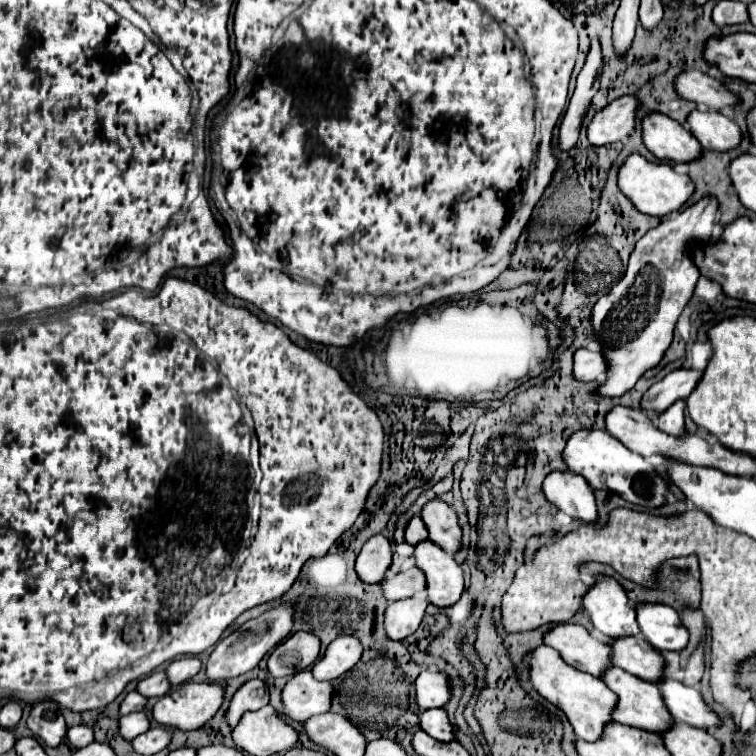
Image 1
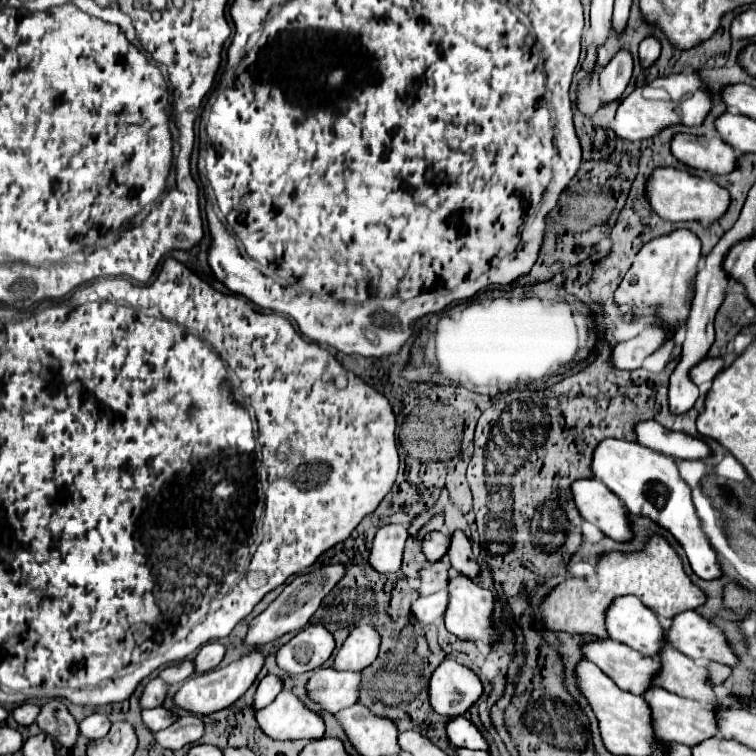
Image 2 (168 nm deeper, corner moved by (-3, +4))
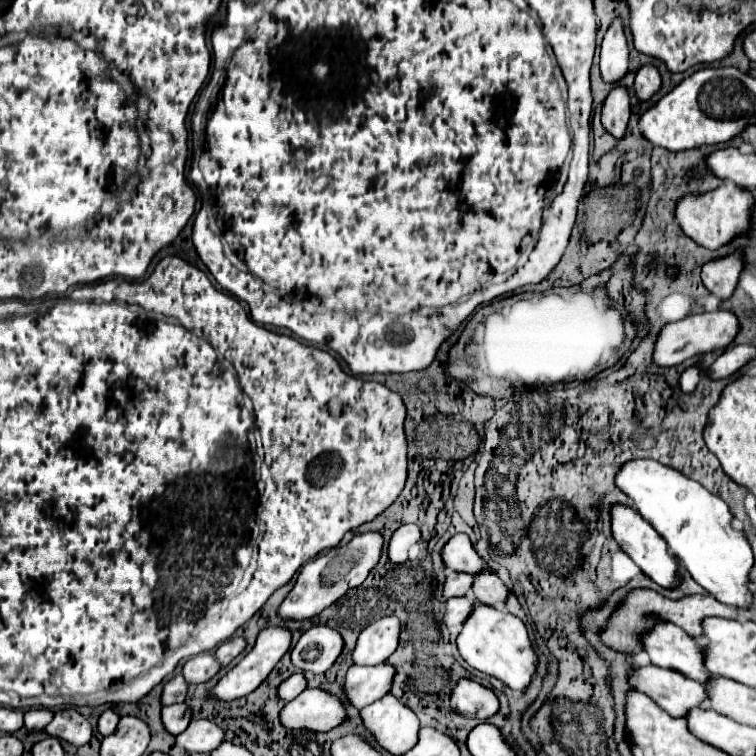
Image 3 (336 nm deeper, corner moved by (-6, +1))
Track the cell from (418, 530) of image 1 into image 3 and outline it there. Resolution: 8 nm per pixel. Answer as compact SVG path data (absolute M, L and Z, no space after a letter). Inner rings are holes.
M455 534L453 538L449 538L449 542L441 548L441 560L447 568L457 572L475 574L481 568L487 568L487 564L471 548L471 540L465 534Z

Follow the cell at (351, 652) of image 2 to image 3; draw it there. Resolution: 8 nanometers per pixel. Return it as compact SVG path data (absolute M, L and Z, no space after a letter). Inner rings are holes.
M395 616L381 618L369 624L357 638L353 650L353 664L377 666L385 662L397 648L399 642L399 620Z

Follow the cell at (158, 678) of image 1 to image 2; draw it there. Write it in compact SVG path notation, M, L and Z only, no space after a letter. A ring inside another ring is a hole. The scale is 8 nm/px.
M186 657L186 659L178 661L178 663L172 663L172 665L168 665L168 667L164 667L160 671L160 677L166 679L166 683L170 683L170 685L182 683L192 675L194 675L194 661L190 657Z

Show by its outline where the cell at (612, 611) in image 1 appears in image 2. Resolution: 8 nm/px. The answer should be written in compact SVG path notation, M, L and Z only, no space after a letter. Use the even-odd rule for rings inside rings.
M632 595L616 599L610 605L606 629L614 641L636 649L646 657L658 657L668 645L666 629L660 625L654 611Z

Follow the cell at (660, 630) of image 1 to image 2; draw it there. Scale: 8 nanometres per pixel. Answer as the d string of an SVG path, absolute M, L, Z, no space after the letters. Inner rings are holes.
M684 611L682 615L676 615L666 637L672 647L690 659L706 659L728 667L738 665L738 657L724 631L698 611Z

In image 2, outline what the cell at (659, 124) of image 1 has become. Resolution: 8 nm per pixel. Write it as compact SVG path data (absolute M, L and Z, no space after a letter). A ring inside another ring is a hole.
M680 133L672 139L674 157L694 169L708 171L712 175L728 175L736 167L736 151L716 137L696 137Z

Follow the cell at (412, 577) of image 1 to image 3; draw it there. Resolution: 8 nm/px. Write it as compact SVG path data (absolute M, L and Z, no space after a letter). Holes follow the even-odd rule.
M451 572L445 578L443 584L443 596L451 598L451 596L463 596L473 584L473 576L465 574L465 572Z

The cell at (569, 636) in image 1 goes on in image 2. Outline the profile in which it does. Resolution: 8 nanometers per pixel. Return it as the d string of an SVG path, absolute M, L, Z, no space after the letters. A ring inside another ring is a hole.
M612 639L586 643L582 649L588 661L598 665L618 687L634 695L644 695L662 669L660 659L638 655L638 651Z

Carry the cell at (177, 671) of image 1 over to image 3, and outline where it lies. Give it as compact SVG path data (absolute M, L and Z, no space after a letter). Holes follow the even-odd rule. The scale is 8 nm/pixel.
M231 638L215 650L215 658L219 660L221 666L227 666L237 654L243 652L243 648L245 648L245 638Z

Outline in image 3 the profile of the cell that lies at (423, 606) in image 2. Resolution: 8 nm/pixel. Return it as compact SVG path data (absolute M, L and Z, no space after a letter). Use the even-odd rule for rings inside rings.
M461 596L461 598L449 598L445 602L445 614L441 618L441 622L449 628L453 626L461 626L465 622L465 618L469 616L471 608L473 608L475 600L473 598L467 598L467 596Z

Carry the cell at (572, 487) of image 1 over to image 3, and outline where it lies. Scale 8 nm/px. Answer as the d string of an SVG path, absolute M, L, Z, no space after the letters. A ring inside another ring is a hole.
M617 504L611 510L611 532L615 542L621 546L623 552L629 554L629 558L647 574L651 576L659 586L663 588L675 588L679 584L679 574L677 574L677 558L671 554L669 546L661 536L653 530L653 526L643 520L631 506Z

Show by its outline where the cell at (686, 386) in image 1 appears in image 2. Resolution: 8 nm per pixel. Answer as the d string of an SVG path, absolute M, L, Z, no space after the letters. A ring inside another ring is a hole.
M708 357L702 363L698 363L698 367L694 367L694 371L690 371L690 379L702 387L706 383L712 383L714 377L724 369L724 359L722 357Z

